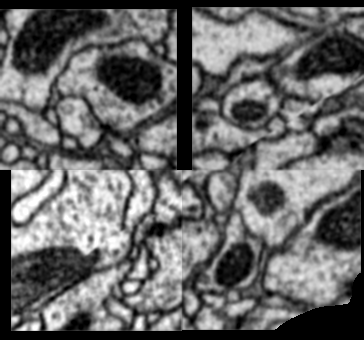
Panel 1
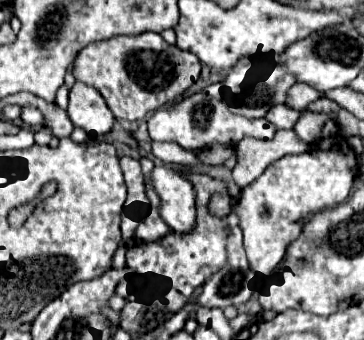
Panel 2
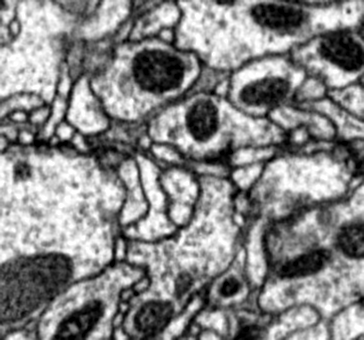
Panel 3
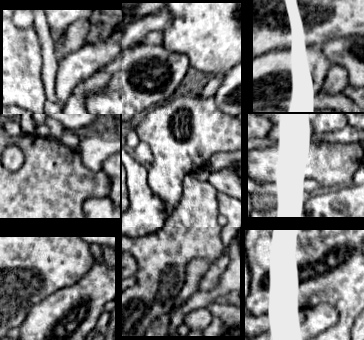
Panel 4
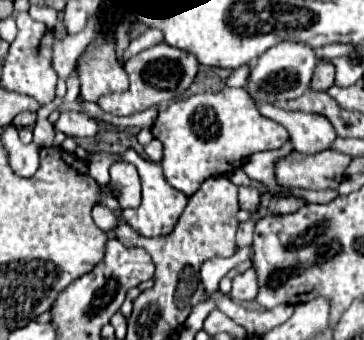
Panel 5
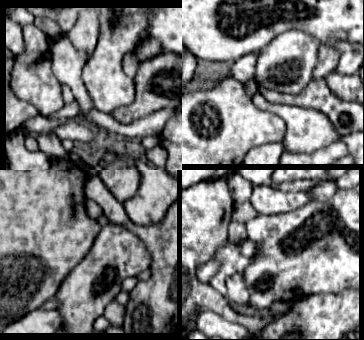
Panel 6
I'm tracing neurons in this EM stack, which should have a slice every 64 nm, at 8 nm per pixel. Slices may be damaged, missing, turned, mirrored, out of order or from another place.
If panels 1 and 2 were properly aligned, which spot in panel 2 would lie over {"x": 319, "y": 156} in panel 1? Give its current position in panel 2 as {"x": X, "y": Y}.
{"x": 303, "y": 154}

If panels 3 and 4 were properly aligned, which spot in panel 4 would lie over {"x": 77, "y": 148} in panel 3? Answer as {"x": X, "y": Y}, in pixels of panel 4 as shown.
{"x": 66, "y": 140}

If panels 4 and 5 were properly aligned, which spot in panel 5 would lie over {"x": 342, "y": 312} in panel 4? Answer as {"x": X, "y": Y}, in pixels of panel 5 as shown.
{"x": 327, "y": 310}

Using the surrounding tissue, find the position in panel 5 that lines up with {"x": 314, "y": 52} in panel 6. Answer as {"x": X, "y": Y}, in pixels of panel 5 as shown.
{"x": 315, "y": 58}

